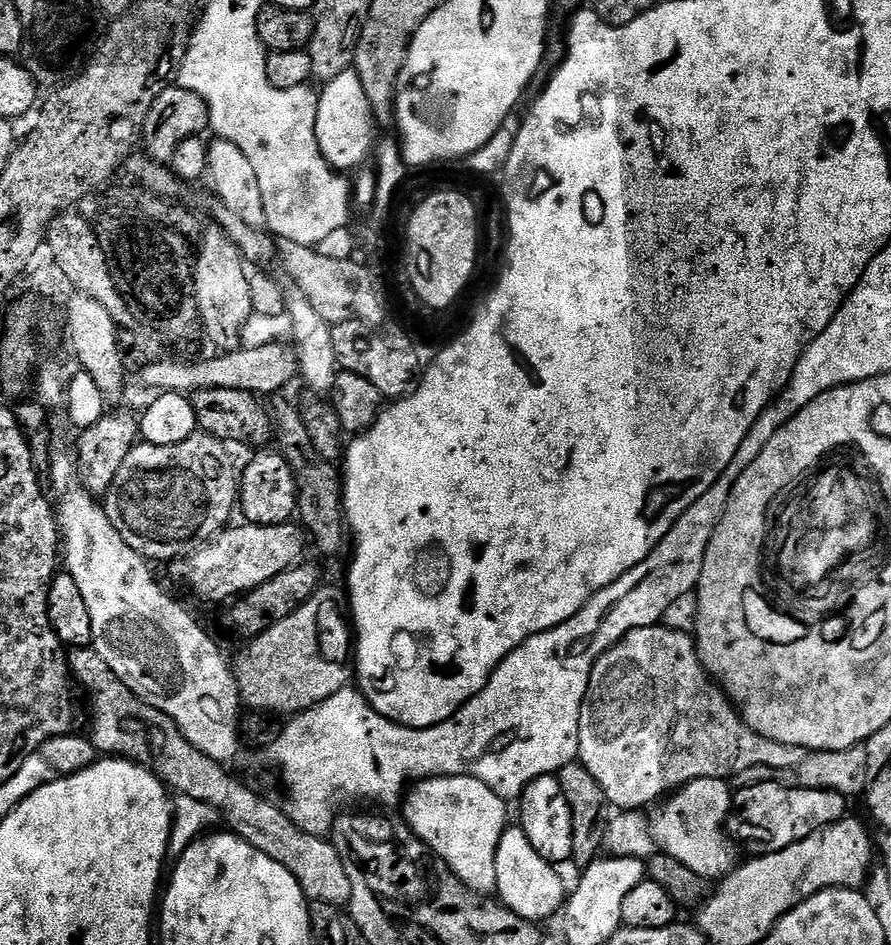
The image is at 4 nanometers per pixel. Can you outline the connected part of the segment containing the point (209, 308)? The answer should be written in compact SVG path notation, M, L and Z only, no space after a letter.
M218 226L211 227L205 227L198 240L198 251L194 256L194 294L200 311L200 323L207 339L209 336L220 350L236 350L241 347L246 322L254 315L250 306L250 286L246 282L248 264L231 238Z

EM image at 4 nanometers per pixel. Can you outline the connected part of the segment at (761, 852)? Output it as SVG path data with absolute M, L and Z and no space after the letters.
M780 780L762 782L739 789L733 795L732 809L728 812L727 835L733 845L745 848L749 857L765 856L802 838L810 838L818 830L845 819L849 801L842 794L828 790L806 790Z

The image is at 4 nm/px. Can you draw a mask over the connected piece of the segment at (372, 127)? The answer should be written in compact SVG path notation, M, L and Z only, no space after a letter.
M355 67L342 70L338 78L327 81L319 89L318 95L316 137L328 165L341 174L348 174L351 168L360 168L367 160L369 163L378 140L378 125L366 98L366 90L362 90L362 78L358 78Z

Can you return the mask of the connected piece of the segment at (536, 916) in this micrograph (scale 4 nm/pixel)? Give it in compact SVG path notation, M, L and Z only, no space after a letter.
M509 826L504 829L496 851L496 892L503 907L533 922L541 922L555 912L557 915L566 903L566 888L564 892L564 884L556 872L559 871L530 846L523 828Z

